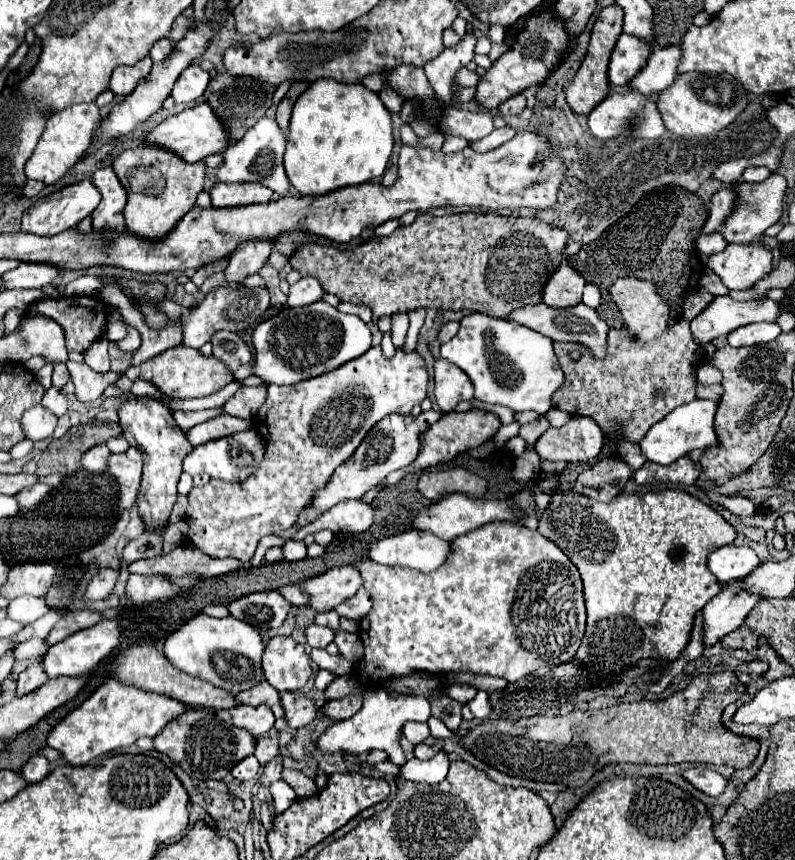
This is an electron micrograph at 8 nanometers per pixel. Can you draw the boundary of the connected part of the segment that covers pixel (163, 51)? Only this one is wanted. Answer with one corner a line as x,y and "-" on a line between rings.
158,41
158,43
152,47
152,51
150,51
150,59
152,59
154,63
158,63
158,61
166,59
172,49
174,49
174,47
168,47
168,49
166,49
166,47
164,47
164,41

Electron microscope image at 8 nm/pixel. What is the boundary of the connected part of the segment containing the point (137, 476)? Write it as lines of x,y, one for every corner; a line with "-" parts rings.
130,447
126,453
112,455
108,461
108,473
120,485
118,507
128,509
136,501
136,493
142,477
142,453
136,447

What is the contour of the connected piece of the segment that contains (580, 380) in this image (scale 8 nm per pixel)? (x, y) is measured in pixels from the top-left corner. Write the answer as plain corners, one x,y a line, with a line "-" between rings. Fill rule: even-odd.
622,277
612,285
610,293
624,318
624,327
610,329
610,337
608,337
610,355
604,361
596,361
592,357
586,357
582,349
578,349
578,345
574,343
554,343
554,351
558,355
566,383
560,391
556,391
552,403
556,409
562,409
570,415
592,417
600,425
600,429
612,439
636,443
646,435
646,431
654,423
666,417
672,409
690,403
696,397
696,371
704,363
704,357
698,353
698,343
690,333
690,321
680,319
676,321
676,325
672,327
668,325
670,307
660,297
656,283
640,281
633,277
-
572,351
578,351
580,359
572,359
570,357
-
658,387
666,389
662,397
654,397
654,389

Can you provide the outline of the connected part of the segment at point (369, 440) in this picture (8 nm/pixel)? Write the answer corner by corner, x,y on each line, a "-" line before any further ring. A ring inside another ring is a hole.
430,409
430,411
422,411
418,417
390,415
390,417
384,417
382,421
378,421
378,425
374,425
374,429
370,429
370,433
364,437
360,447
352,453
352,457
342,467
338,467
332,481
316,493
316,497
312,499
312,507
316,507
320,513
324,513
324,511
332,509
334,505
338,505
342,499
360,499
366,491
376,487
388,473
410,465
420,451
420,435
440,417
442,417
442,413

